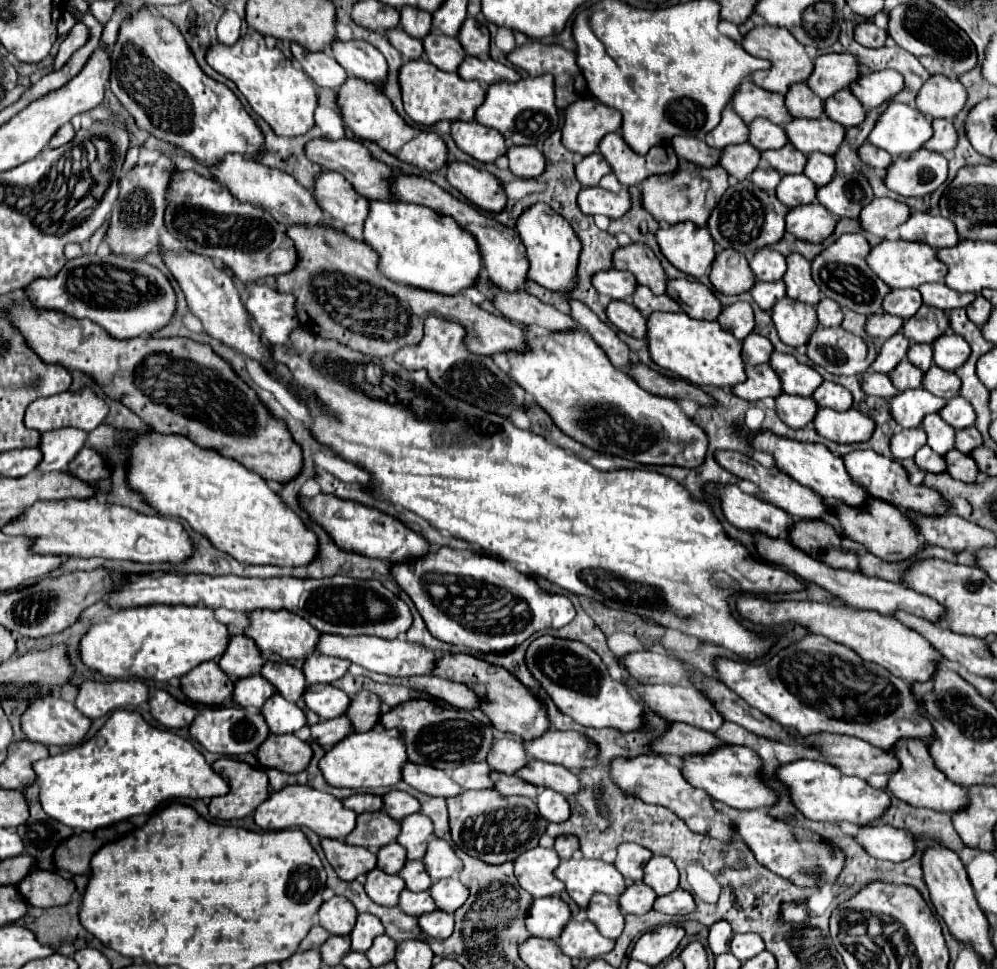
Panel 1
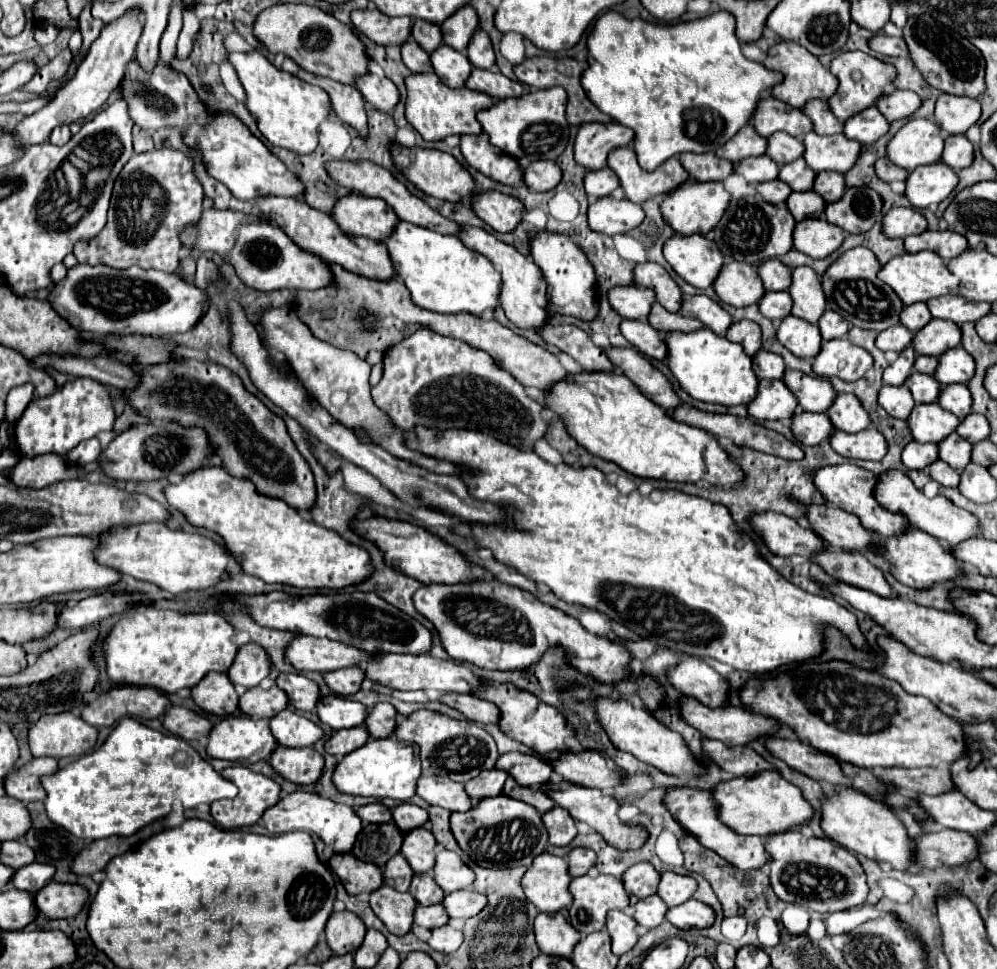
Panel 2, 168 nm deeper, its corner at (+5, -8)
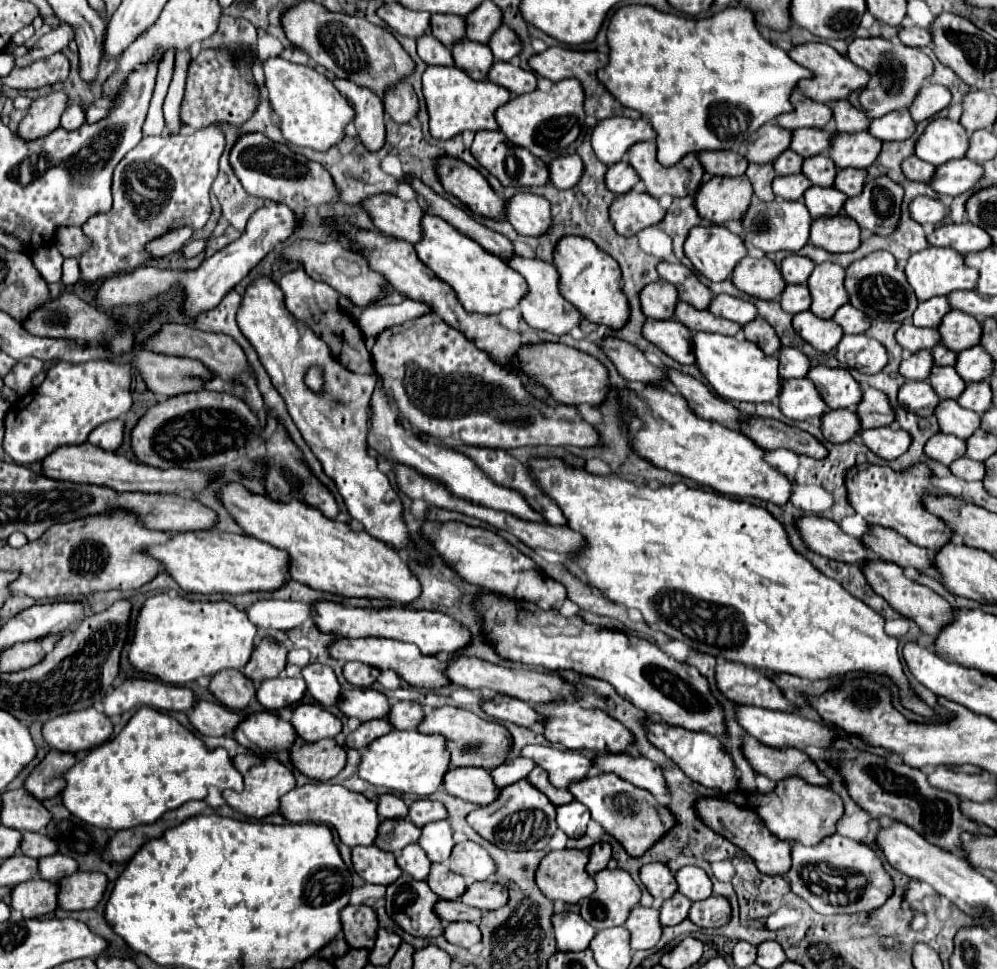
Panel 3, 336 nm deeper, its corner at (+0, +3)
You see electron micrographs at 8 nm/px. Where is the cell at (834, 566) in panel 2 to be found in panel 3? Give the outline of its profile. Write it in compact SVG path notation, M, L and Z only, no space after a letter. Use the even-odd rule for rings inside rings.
M870 560L868 564L862 564L860 568L866 574L866 580L870 582L870 586L874 588L874 592L878 596L882 596L896 612L900 612L906 618L914 620L922 628L924 640L934 638L942 630L942 624L950 624L950 616L954 616L952 606L942 596L938 596L934 590L906 578L904 570L898 564L882 562L882 560Z

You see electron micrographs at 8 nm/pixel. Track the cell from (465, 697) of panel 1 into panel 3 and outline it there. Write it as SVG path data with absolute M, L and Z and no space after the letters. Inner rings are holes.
M498 696L494 700L486 700L484 702L484 712L492 718L496 718L498 722L512 722L524 728L532 728L534 724L542 724L544 716L540 712L534 710L532 704L526 704L518 698L510 698L510 696Z

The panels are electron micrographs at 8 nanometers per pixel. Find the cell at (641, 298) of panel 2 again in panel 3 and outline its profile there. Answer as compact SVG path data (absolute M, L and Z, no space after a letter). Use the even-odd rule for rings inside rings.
M648 284L640 294L640 304L648 320L670 320L678 304L678 290L672 284Z

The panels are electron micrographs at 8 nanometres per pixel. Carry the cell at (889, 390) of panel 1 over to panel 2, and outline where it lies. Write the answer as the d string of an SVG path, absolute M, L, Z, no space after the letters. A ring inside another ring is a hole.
M883 385L879 389L877 401L891 417L897 417L897 419L907 419L909 411L915 405L911 393L905 387L889 387L889 385Z

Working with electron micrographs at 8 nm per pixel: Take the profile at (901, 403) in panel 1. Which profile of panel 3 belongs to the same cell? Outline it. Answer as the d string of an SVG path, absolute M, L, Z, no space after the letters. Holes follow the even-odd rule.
M942 400L936 408L936 418L944 434L954 434L962 440L970 438L980 428L980 416L962 408L956 400Z

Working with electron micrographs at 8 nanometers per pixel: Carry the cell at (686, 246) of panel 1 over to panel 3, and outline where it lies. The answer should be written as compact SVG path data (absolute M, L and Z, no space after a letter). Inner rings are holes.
M696 226L690 230L684 252L698 272L710 282L730 278L734 266L748 256L744 240L724 226Z

